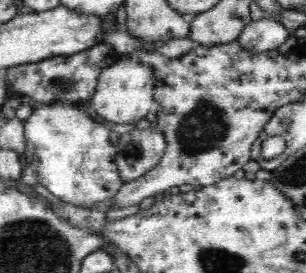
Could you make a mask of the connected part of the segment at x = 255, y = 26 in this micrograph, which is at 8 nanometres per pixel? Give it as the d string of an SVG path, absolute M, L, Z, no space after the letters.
M264 16L257 21L247 24L238 38L240 47L253 52L267 52L275 50L290 37L289 30L281 21Z

